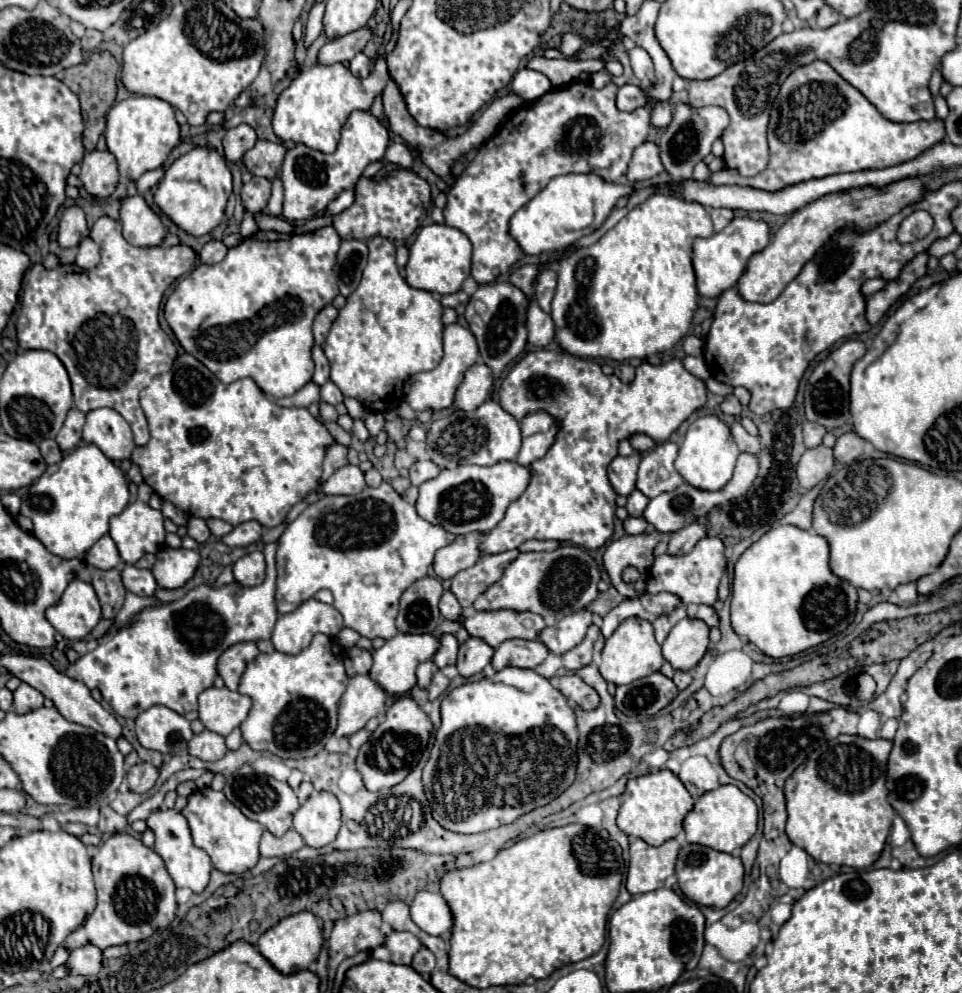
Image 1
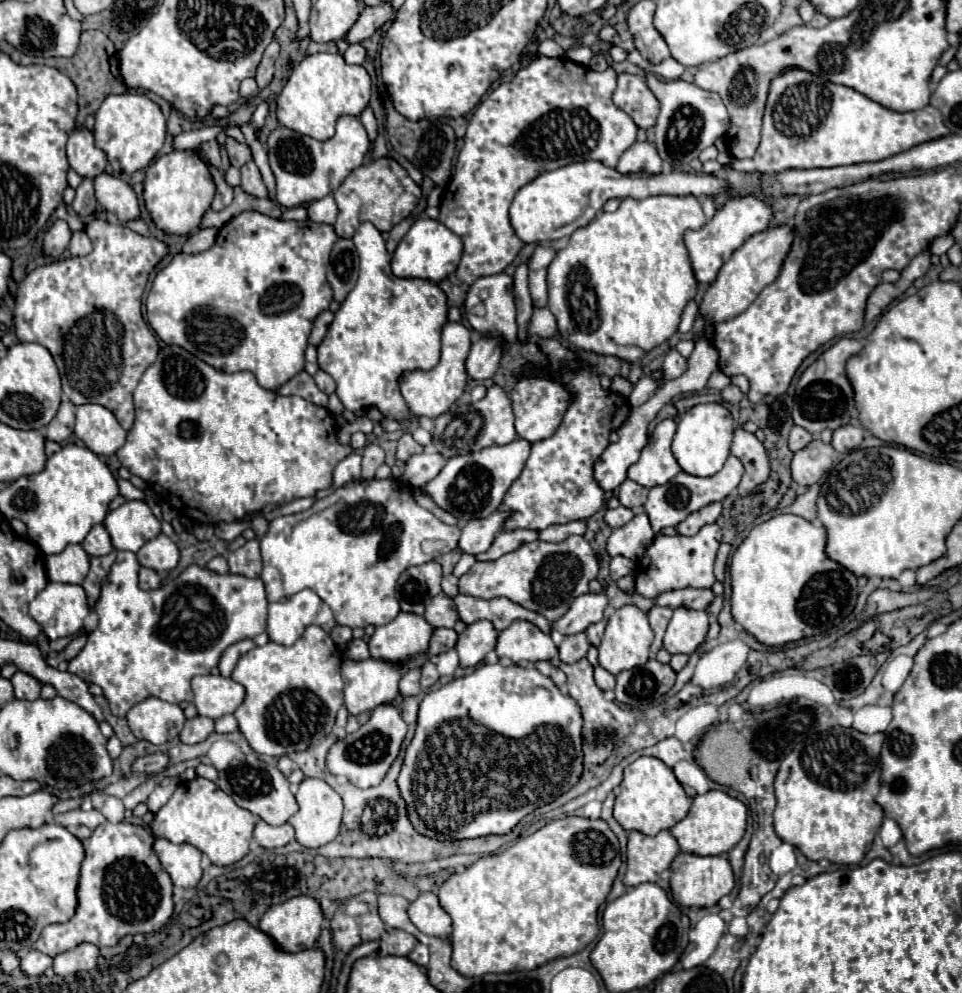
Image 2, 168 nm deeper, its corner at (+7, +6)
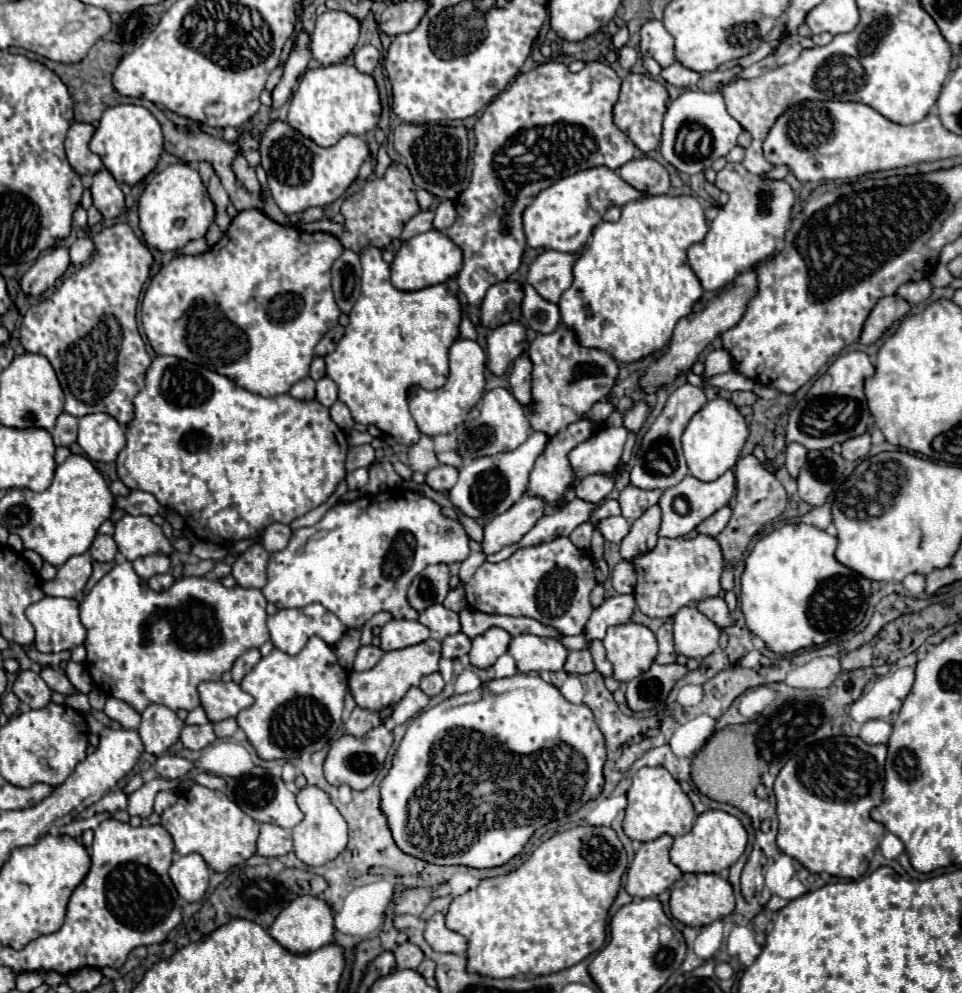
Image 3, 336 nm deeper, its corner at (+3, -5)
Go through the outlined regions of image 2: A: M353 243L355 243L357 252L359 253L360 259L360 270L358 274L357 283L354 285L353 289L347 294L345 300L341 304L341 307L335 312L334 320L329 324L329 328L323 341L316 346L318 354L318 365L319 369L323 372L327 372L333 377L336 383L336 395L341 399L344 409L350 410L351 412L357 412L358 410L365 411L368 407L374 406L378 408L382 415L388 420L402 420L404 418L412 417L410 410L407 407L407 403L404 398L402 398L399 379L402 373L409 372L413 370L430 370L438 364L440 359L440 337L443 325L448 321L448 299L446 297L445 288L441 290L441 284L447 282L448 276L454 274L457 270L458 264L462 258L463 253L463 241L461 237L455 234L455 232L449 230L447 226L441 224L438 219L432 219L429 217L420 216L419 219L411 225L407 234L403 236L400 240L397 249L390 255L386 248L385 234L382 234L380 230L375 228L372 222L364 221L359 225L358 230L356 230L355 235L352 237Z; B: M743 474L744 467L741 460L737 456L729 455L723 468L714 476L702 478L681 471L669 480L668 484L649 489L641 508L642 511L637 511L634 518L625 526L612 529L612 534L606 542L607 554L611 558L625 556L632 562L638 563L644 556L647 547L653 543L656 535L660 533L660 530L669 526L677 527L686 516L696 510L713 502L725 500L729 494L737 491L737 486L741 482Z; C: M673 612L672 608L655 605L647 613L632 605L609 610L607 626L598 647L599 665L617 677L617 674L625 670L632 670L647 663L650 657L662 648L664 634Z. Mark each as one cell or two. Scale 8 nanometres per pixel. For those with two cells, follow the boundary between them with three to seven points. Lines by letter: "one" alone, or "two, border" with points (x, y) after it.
A: two, border (392, 255), (390, 269), (394, 275), (399, 277), (419, 277), (440, 284)
B: two, border (642, 510), (648, 518), (650, 527), (656, 534)
C: two, border (646, 613), (648, 623), (653, 632), (650, 646), (650, 651), (653, 655)

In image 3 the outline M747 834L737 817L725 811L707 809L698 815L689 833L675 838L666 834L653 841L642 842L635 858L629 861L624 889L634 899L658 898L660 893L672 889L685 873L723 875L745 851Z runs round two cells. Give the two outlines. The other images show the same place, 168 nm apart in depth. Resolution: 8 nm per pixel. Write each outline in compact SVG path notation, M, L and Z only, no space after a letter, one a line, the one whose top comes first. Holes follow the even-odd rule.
M705 810L697 817L691 831L685 835L674 838L673 846L670 850L671 863L685 873L705 873L723 875L734 863L739 860L748 837L747 830L737 817L725 813L725 811Z
M671 835L642 842L635 858L629 861L624 889L634 899L658 898L660 893L672 889L683 873L671 863L670 850L674 843Z

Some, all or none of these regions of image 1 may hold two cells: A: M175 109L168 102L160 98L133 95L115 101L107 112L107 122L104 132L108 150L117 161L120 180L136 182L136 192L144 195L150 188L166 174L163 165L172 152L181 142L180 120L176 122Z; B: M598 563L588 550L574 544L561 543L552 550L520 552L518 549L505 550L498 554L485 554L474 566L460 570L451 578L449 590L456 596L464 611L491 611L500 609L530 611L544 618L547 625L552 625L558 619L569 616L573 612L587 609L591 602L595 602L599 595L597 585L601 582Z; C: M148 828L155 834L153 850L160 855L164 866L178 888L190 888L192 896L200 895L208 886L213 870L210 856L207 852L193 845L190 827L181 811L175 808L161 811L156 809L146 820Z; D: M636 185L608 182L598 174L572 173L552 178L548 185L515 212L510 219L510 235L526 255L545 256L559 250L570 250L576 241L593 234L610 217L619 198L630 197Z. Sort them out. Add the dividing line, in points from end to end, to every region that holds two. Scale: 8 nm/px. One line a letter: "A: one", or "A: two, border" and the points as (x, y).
A: two, border (162, 166), (145, 171), (135, 181)
B: two, border (521, 553), (503, 570), (499, 578), (472, 603), (472, 609)
C: one
D: one

